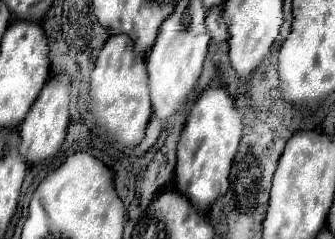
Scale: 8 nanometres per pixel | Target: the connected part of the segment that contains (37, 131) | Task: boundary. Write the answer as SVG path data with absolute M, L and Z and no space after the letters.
M54 75L46 81L44 89L40 91L38 99L34 101L34 105L30 107L28 115L24 117L22 125L20 125L20 153L28 163L38 163L44 161L46 157L54 155L64 137L66 137L66 129L68 129L68 97L70 97L70 83L72 79L68 75Z

